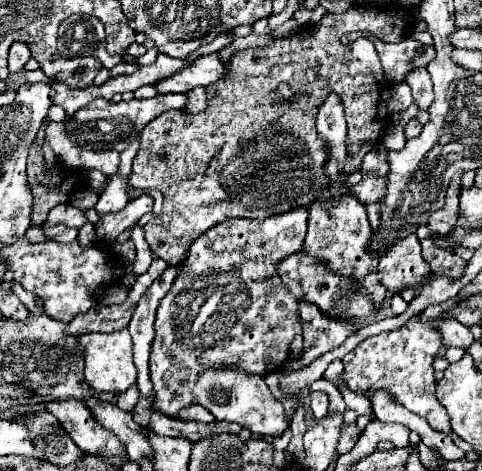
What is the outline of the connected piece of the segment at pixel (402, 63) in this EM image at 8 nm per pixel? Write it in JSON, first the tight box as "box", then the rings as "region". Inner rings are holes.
{"box":[341,32,435,84],"region":[[[351,32],[341,38],[343,44],[355,42],[359,36],[367,36],[375,42],[377,52],[381,54],[381,60],[387,60],[387,80],[393,84],[399,84],[405,80],[405,76],[415,68],[425,68],[435,58],[435,48],[421,44],[413,38],[405,38],[401,44],[385,44],[379,38],[371,36],[369,32]]]}

